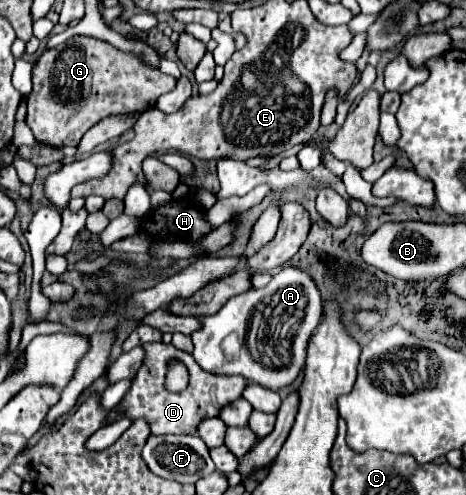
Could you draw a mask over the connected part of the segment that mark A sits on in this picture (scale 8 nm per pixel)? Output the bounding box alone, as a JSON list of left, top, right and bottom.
[191,264,321,390]

